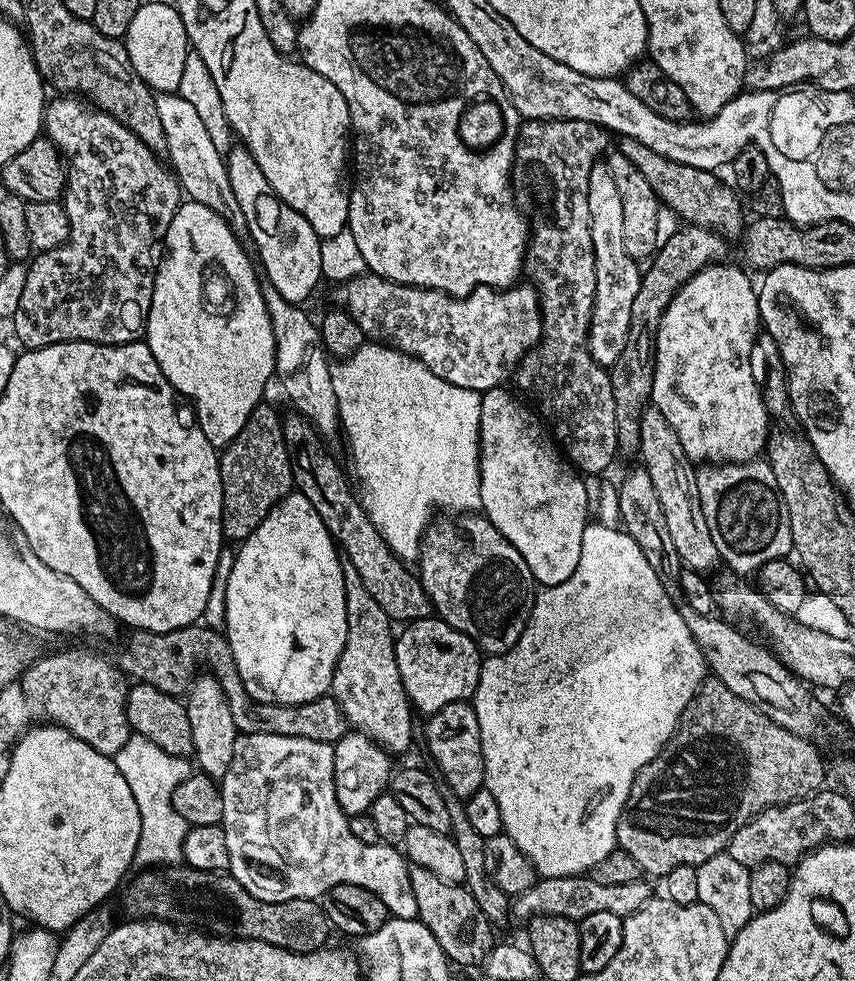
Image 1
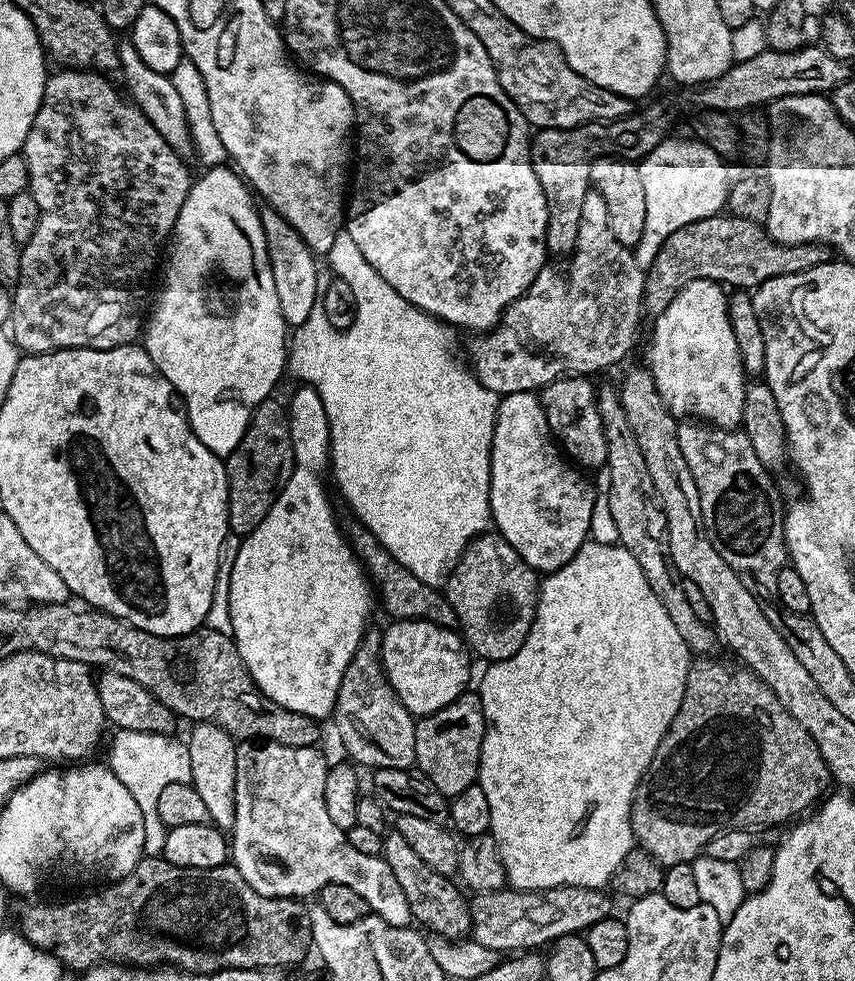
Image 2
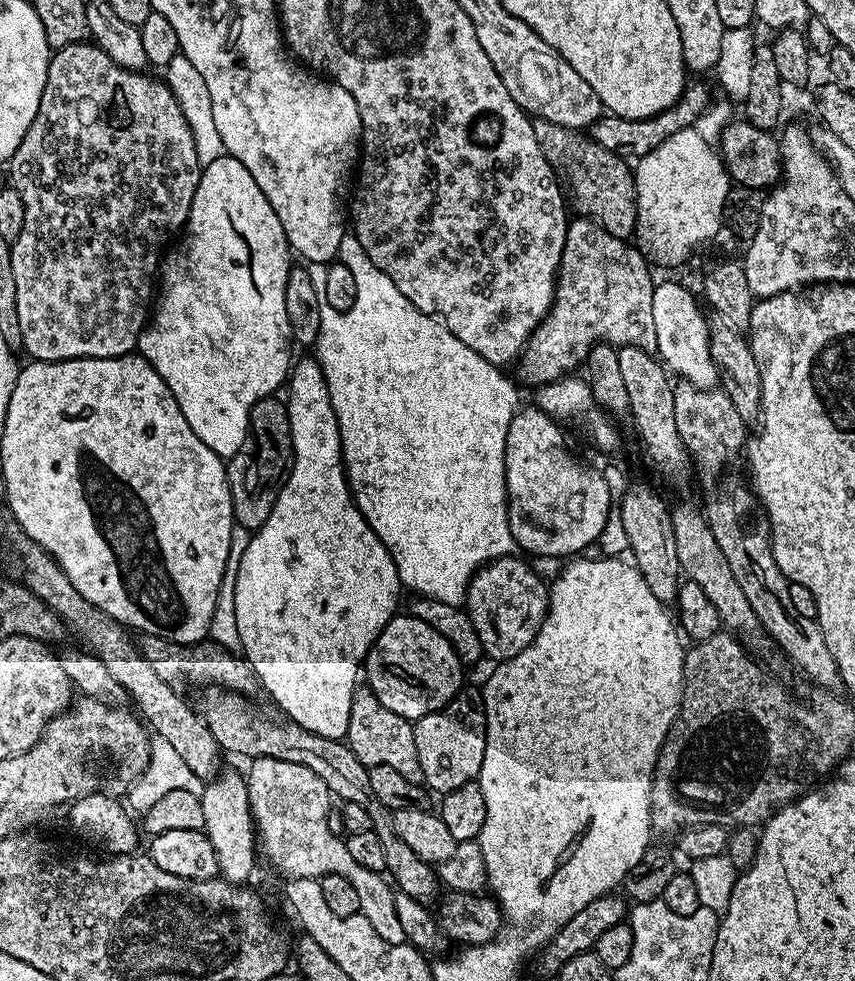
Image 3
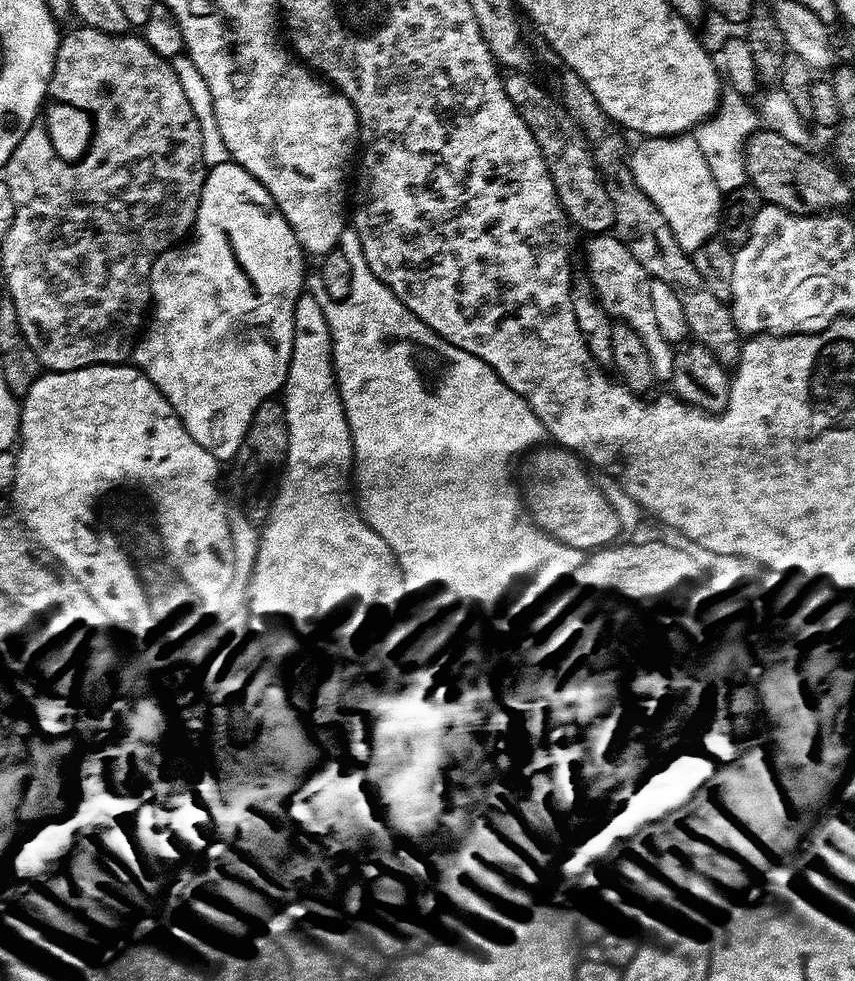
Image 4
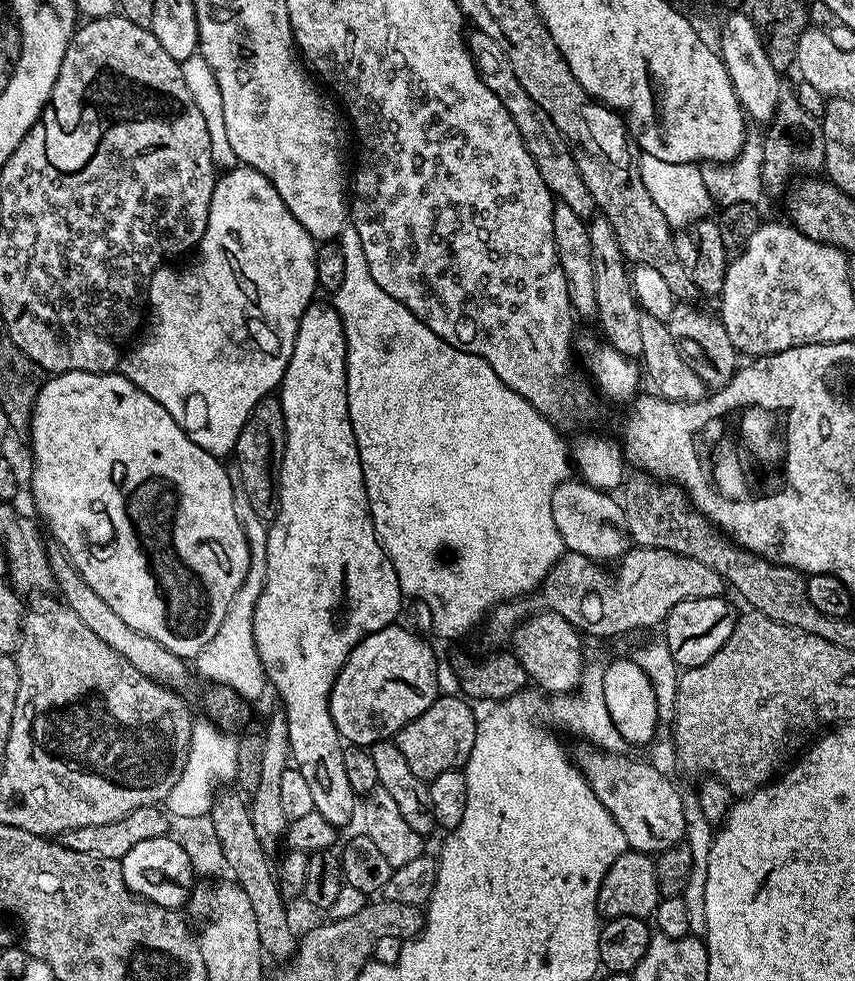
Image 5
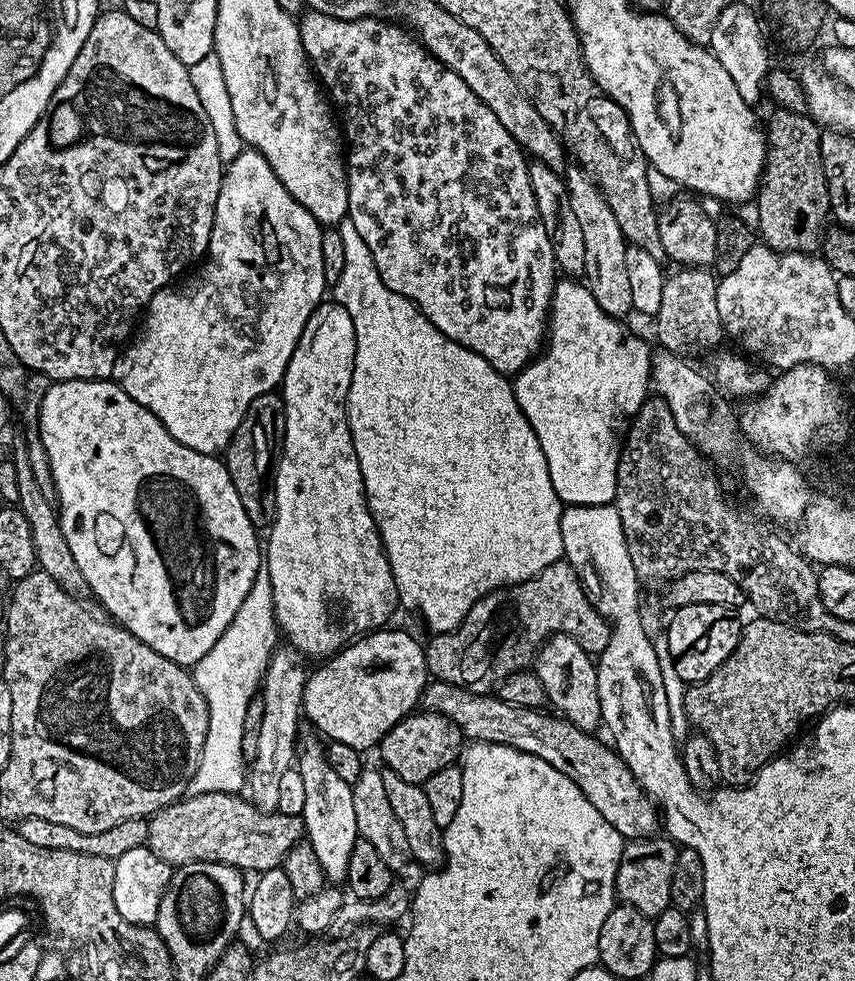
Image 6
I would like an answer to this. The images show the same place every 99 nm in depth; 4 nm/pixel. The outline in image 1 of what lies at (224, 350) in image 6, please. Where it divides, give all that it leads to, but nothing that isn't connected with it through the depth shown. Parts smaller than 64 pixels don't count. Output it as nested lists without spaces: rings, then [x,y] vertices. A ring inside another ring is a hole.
[[[188,200],[181,203],[177,208],[174,218],[168,227],[168,233],[164,236],[162,245],[162,259],[156,269],[156,281],[154,282],[154,294],[152,295],[152,305],[148,315],[148,327],[146,329],[146,343],[150,354],[154,354],[154,362],[162,370],[164,377],[170,382],[170,386],[190,405],[196,414],[196,424],[206,434],[206,438],[217,450],[222,450],[246,426],[246,418],[265,399],[264,391],[268,388],[268,379],[273,379],[276,370],[276,347],[274,346],[274,330],[270,322],[268,307],[264,301],[264,288],[261,277],[258,275],[257,265],[253,257],[244,253],[241,237],[232,233],[232,227],[220,217],[210,206],[202,206],[198,202]]]

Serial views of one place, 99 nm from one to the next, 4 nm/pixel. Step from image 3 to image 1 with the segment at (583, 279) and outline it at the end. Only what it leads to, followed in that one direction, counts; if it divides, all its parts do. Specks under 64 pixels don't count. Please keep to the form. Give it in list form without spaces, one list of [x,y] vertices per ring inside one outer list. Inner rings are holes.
[[[598,162],[590,170],[588,179],[588,201],[590,202],[590,222],[594,262],[596,263],[596,293],[592,307],[592,331],[588,334],[588,349],[594,362],[611,369],[626,346],[626,334],[630,330],[630,309],[638,294],[642,268],[637,261],[626,254],[622,242],[622,198],[614,187],[614,178],[607,163]],[[361,274],[353,276],[351,280],[345,280],[339,285],[340,288],[336,292],[335,303],[344,311],[349,312],[354,318],[354,322],[364,331],[365,337],[379,338],[381,341],[387,342],[391,347],[399,348],[408,356],[413,356],[431,370],[434,374],[438,374],[438,378],[442,378],[446,382],[450,382],[454,386],[462,386],[466,390],[474,390],[475,392],[489,392],[491,388],[499,388],[505,383],[504,379],[511,377],[515,373],[521,360],[525,359],[539,345],[542,339],[542,317],[540,314],[540,298],[535,288],[529,283],[520,282],[510,288],[497,290],[494,288],[481,288],[477,286],[469,296],[448,296],[444,292],[438,292],[433,288],[407,288],[405,284],[395,284],[389,280],[383,280],[381,276],[373,276],[371,274]]]

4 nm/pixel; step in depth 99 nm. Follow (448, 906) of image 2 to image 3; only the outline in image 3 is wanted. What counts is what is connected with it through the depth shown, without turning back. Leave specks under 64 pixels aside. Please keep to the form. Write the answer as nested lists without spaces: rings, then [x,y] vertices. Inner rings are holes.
[[[204,690],[198,703],[198,711],[204,717],[206,726],[210,726],[210,734],[218,742],[218,746],[225,753],[233,752],[236,756],[247,758],[278,758],[282,762],[298,762],[298,766],[306,766],[306,770],[314,770],[322,782],[326,782],[329,793],[338,798],[340,802],[358,802],[366,814],[370,814],[372,831],[378,834],[378,842],[382,842],[382,851],[386,858],[384,872],[390,877],[391,883],[399,891],[405,892],[410,898],[417,900],[425,906],[431,905],[437,899],[442,888],[442,881],[437,869],[431,864],[422,862],[402,838],[394,830],[391,808],[382,806],[378,798],[370,790],[369,767],[349,748],[344,740],[331,740],[322,738],[302,726],[285,722],[283,719],[275,720],[267,716],[260,708],[255,708],[240,692],[221,694],[216,690]]]

